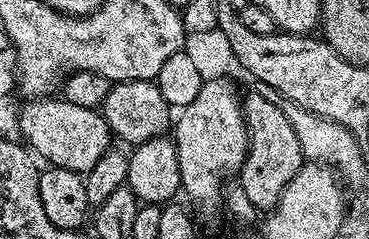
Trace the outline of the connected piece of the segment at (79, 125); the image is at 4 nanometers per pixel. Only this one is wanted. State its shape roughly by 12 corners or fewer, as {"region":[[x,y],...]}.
{"region":[[29,99],[20,140],[42,162],[86,175],[111,149],[98,110]]}

